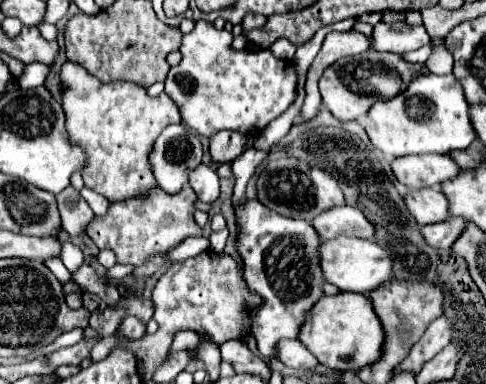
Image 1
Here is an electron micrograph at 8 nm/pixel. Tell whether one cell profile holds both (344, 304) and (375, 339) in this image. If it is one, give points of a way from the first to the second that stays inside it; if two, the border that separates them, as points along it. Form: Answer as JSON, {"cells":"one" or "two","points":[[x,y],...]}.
{"cells":"one","points":[[363,322]]}

